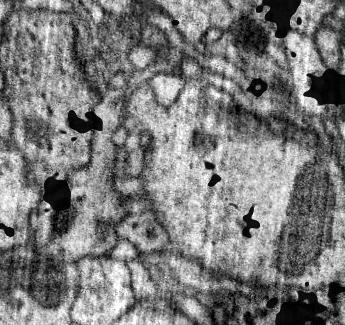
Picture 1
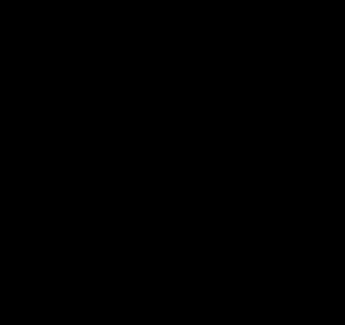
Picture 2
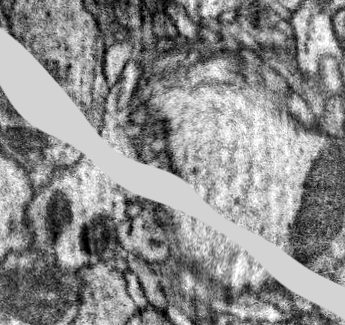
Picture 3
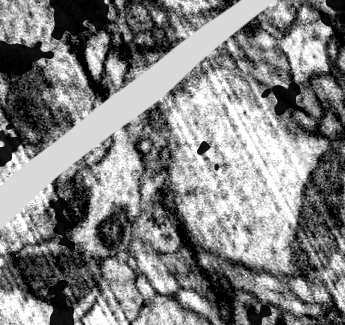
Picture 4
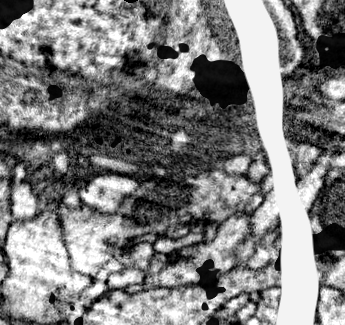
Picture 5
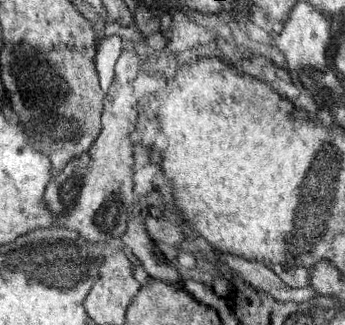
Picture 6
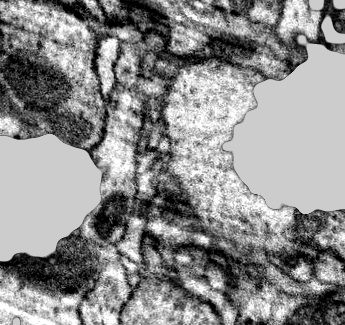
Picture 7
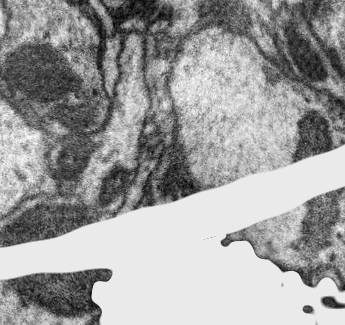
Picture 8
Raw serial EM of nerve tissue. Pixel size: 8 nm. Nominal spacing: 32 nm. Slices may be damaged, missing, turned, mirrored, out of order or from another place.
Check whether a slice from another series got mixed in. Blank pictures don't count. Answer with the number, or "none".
5

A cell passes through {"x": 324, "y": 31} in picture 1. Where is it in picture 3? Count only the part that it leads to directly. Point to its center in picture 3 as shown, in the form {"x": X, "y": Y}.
{"x": 341, "y": 20}

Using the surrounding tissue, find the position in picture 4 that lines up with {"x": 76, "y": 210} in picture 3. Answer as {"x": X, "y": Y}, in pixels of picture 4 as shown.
{"x": 93, "y": 210}

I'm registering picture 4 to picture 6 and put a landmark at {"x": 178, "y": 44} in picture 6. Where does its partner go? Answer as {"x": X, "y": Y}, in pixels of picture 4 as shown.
{"x": 170, "y": 39}

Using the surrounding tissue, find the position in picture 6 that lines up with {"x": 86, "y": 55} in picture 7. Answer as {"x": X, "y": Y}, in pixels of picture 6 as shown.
{"x": 89, "y": 50}

